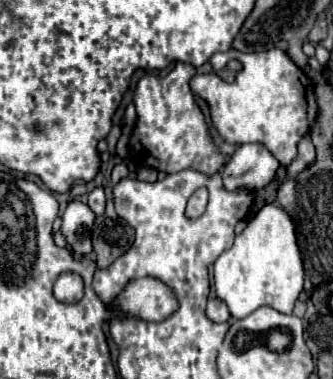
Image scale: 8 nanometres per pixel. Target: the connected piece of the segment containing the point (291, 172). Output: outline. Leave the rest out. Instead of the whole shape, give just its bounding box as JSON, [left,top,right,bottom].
[287,135,315,177]

